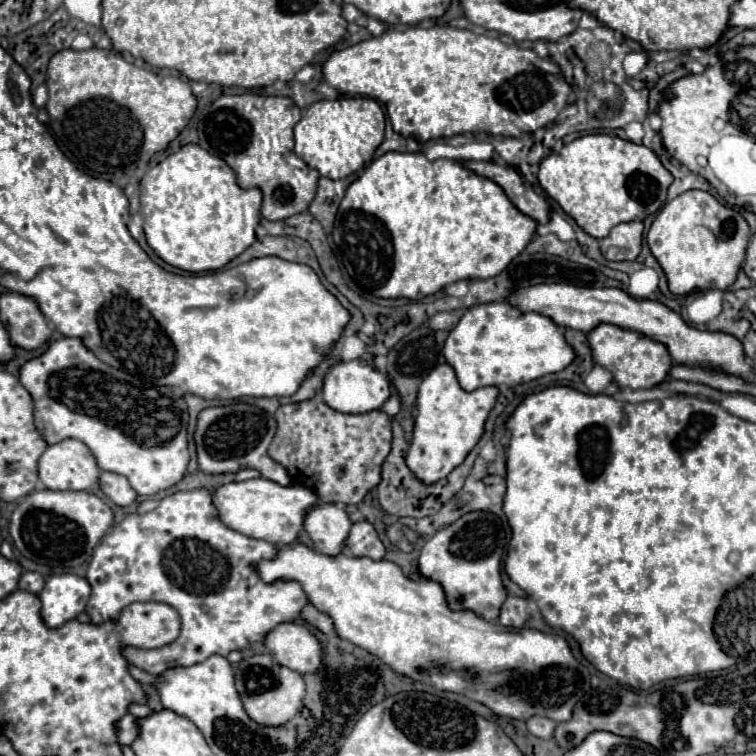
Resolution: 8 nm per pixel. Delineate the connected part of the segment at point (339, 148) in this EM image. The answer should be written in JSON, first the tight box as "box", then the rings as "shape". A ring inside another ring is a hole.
{"box":[294,98,384,180],"shape":[[[338,98],[338,100],[320,100],[316,104],[312,104],[302,120],[294,126],[294,138],[296,138],[296,154],[314,170],[320,172],[320,176],[330,178],[330,180],[340,180],[346,178],[354,172],[358,172],[360,168],[364,168],[370,160],[374,150],[380,146],[382,138],[384,138],[384,112],[378,106],[376,100],[372,98]]]}

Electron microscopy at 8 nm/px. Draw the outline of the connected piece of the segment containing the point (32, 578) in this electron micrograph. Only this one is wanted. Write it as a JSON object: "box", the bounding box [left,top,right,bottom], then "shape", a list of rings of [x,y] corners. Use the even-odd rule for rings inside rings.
{"box":[18,572,44,594],"shape":[[[22,572],[18,588],[20,590],[28,590],[32,594],[38,594],[44,588],[44,576],[38,574],[38,572]]]}

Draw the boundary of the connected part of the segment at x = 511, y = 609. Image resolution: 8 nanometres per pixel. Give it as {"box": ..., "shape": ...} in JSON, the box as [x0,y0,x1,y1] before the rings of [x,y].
{"box":[498,596,528,628],"shape":[[[518,596],[506,598],[506,602],[500,608],[498,622],[508,628],[522,628],[526,624],[526,620],[528,620],[526,598],[518,598]]]}

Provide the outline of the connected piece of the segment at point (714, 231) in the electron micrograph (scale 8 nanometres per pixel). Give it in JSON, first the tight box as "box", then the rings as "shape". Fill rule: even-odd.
{"box":[646,190,750,296],"shape":[[[688,190],[660,210],[646,234],[646,242],[664,270],[672,294],[684,296],[696,290],[728,290],[744,262],[750,226],[738,210],[718,202],[710,192]]]}

